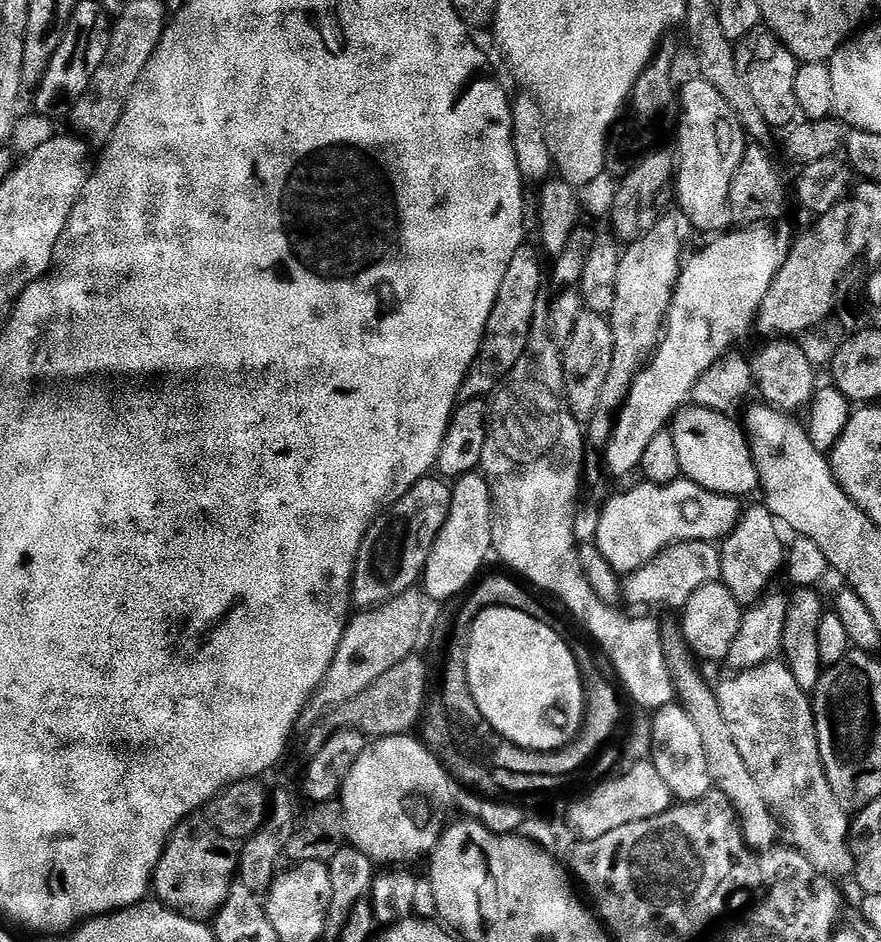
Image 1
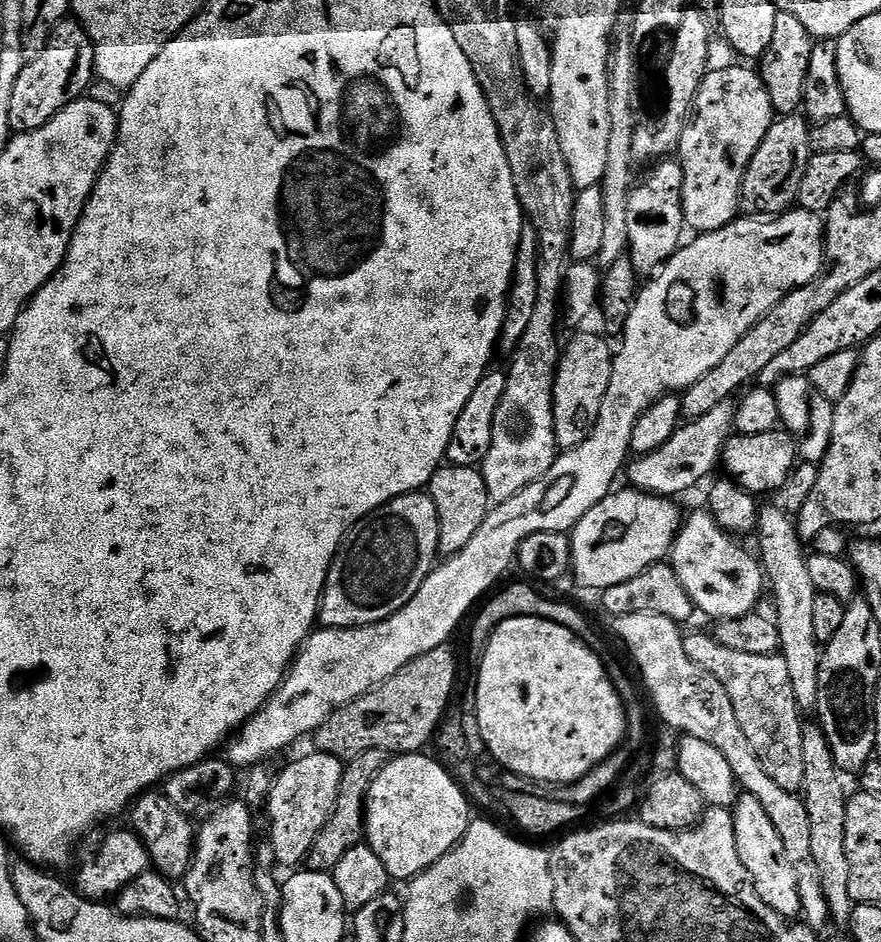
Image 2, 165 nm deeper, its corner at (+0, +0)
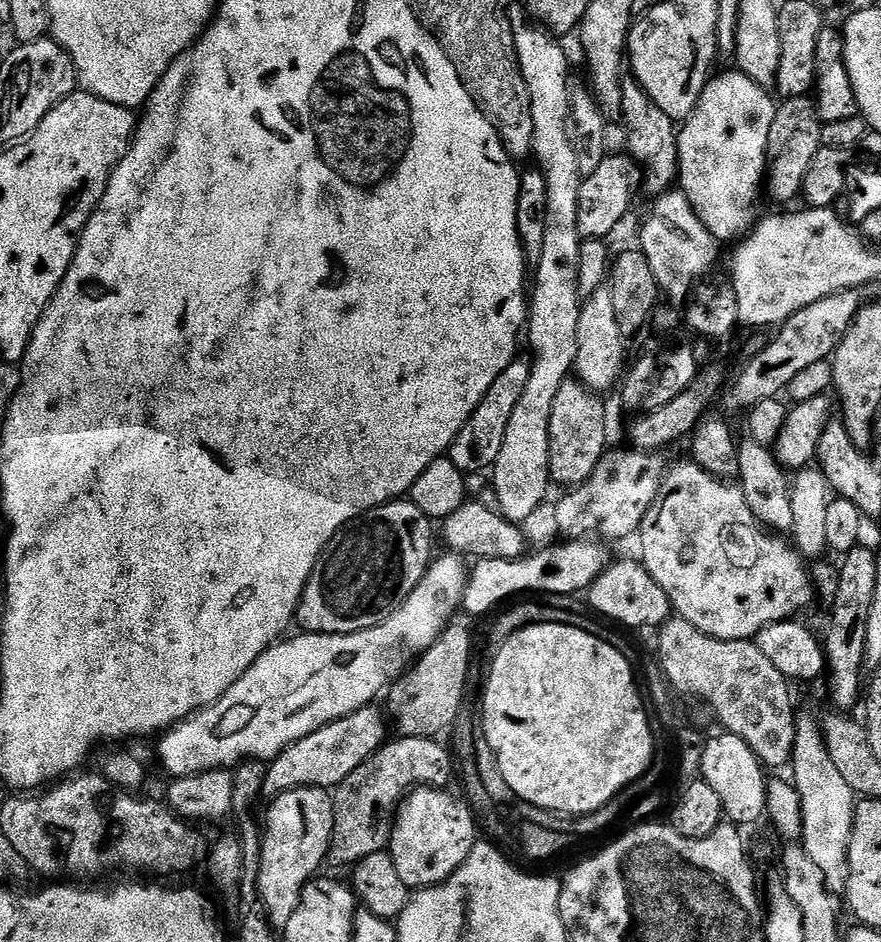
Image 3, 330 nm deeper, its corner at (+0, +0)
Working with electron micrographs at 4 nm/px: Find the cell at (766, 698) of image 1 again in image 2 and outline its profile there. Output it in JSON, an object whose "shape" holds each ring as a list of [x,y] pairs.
{"shape":[[[688,634],[684,639],[686,654],[690,660],[696,665],[704,668],[710,674],[714,674],[726,688],[734,711],[742,731],[750,741],[750,746],[754,746],[754,754],[758,754],[758,758],[762,762],[762,766],[766,766],[766,774],[770,774],[770,778],[774,778],[774,782],[778,782],[778,786],[782,786],[782,790],[787,792],[799,793],[804,786],[802,778],[802,734],[804,733],[804,722],[801,711],[795,702],[794,690],[792,690],[792,681],[790,681],[790,673],[784,657],[780,654],[756,655],[742,654],[733,648],[726,647],[721,644],[713,635]]]}

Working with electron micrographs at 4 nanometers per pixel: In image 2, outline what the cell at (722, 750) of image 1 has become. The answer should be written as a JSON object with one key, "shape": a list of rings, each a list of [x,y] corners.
{"shape":[[[745,792],[739,795],[732,813],[735,818],[738,856],[746,867],[748,879],[754,886],[755,892],[762,898],[762,902],[766,902],[779,916],[787,920],[797,919],[803,911],[800,894],[802,881],[798,876],[800,872],[796,862],[789,858],[774,822],[758,798]]]}

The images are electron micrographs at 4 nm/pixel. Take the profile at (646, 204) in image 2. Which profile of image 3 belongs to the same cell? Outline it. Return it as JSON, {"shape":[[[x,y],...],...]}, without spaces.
{"shape":[[[635,78],[623,81],[621,90],[622,121],[628,127],[627,155],[631,156],[643,169],[643,191],[657,198],[669,191],[677,183],[680,150],[678,147],[678,128],[670,117],[655,105]]]}

